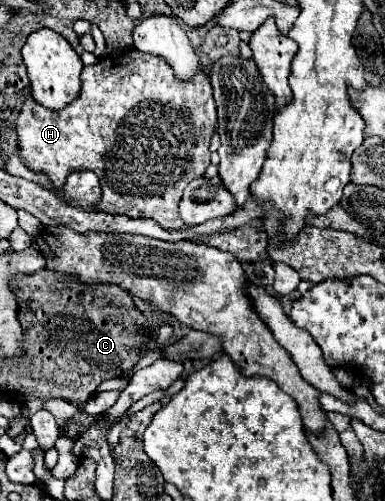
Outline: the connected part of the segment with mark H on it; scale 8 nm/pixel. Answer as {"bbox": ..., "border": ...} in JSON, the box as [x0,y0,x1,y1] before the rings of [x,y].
{"bbox":[17,49,217,231],"border":[[[129,49],[117,55],[111,53],[99,59],[93,67],[83,67],[81,85],[81,95],[75,103],[61,111],[47,111],[37,105],[33,97],[25,99],[17,117],[17,145],[23,165],[31,171],[43,173],[57,191],[61,191],[69,173],[89,169],[99,175],[103,191],[95,211],[125,215],[131,219],[153,219],[167,231],[181,229],[183,221],[177,205],[183,187],[205,173],[209,165],[209,139],[217,125],[213,91],[207,75],[197,75],[193,83],[177,83],[167,63],[161,63],[155,55]]]}

